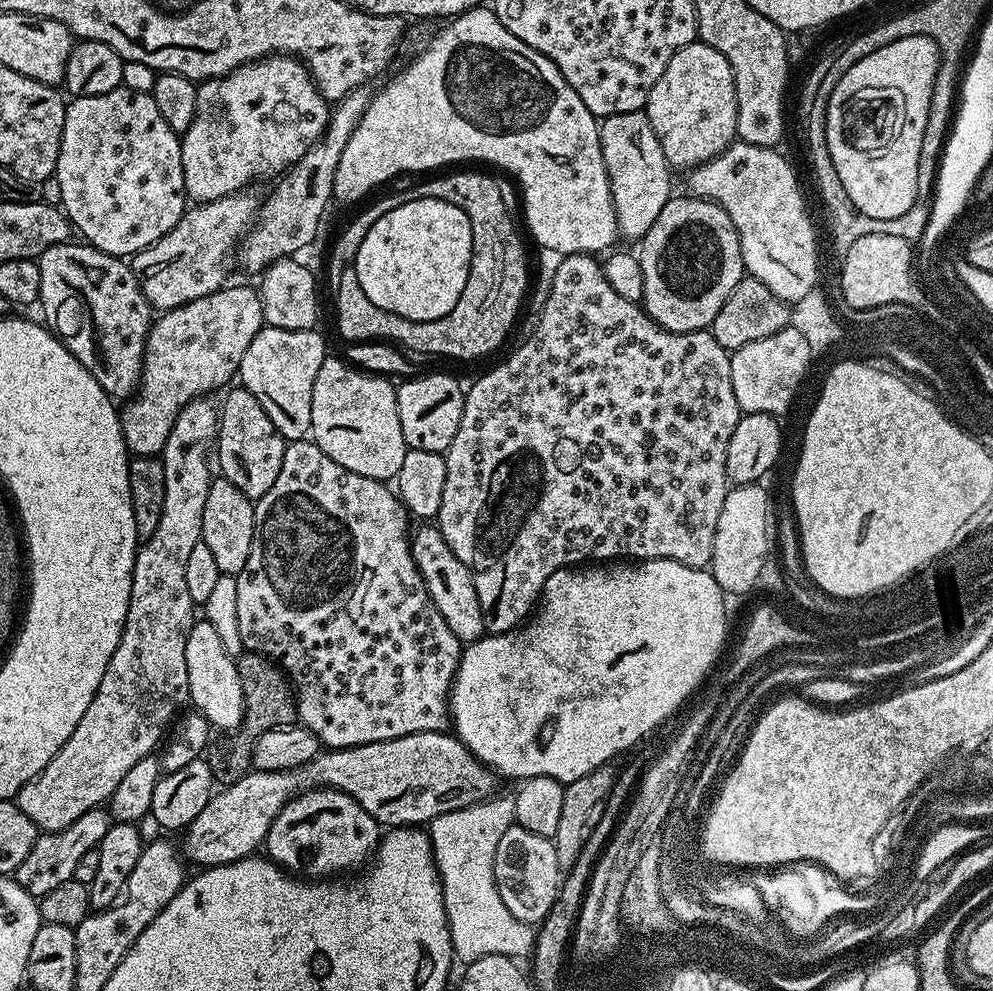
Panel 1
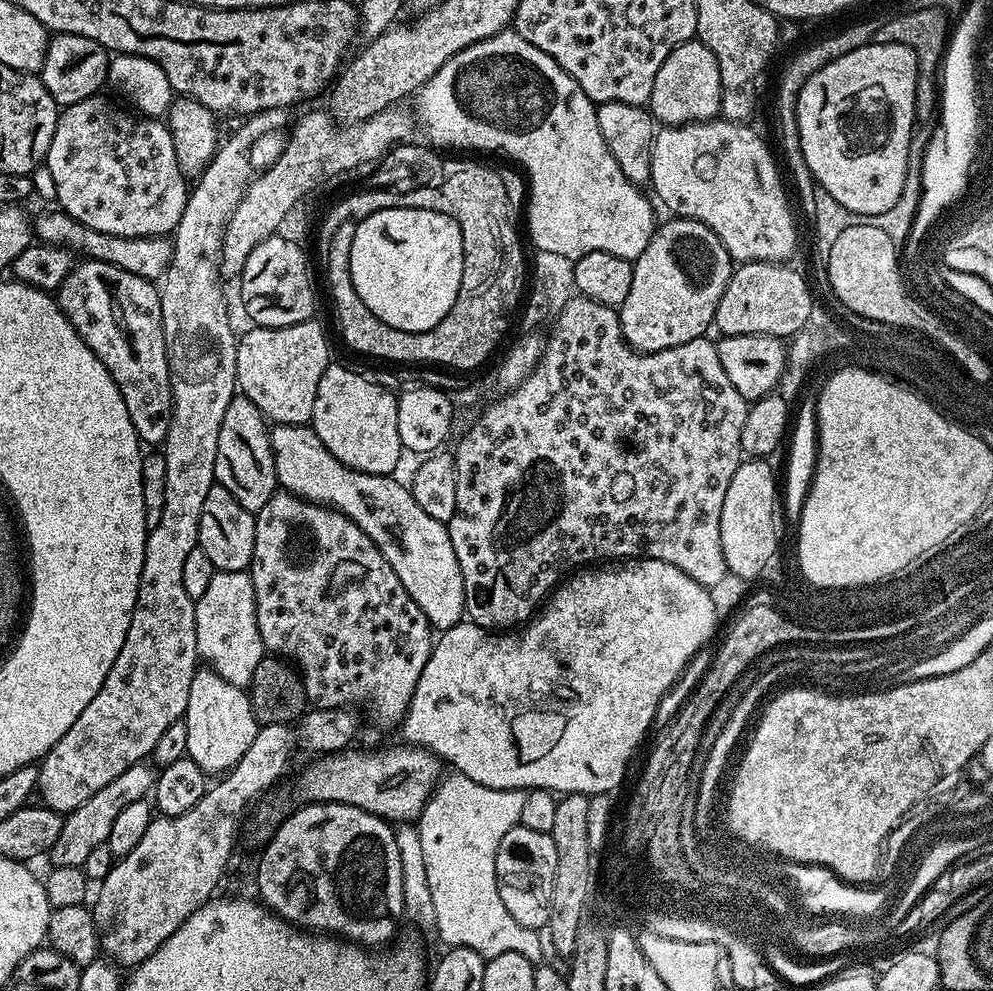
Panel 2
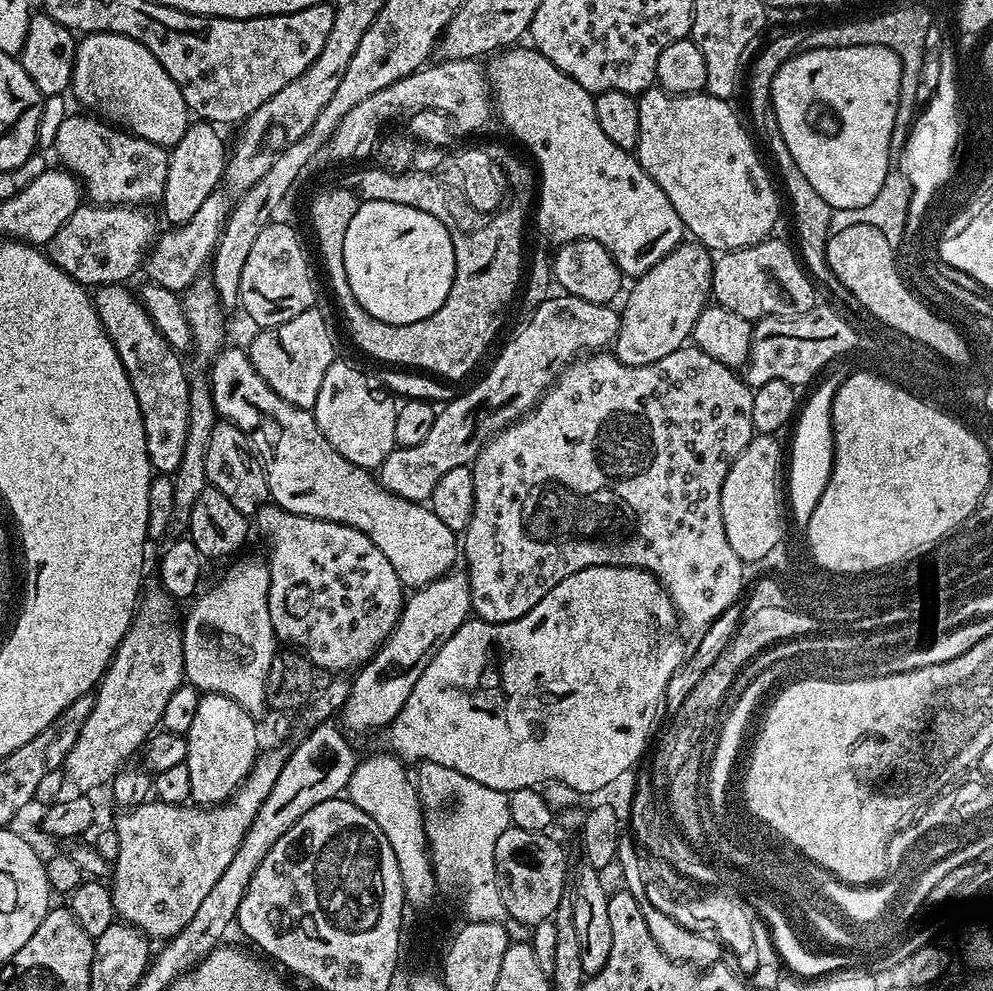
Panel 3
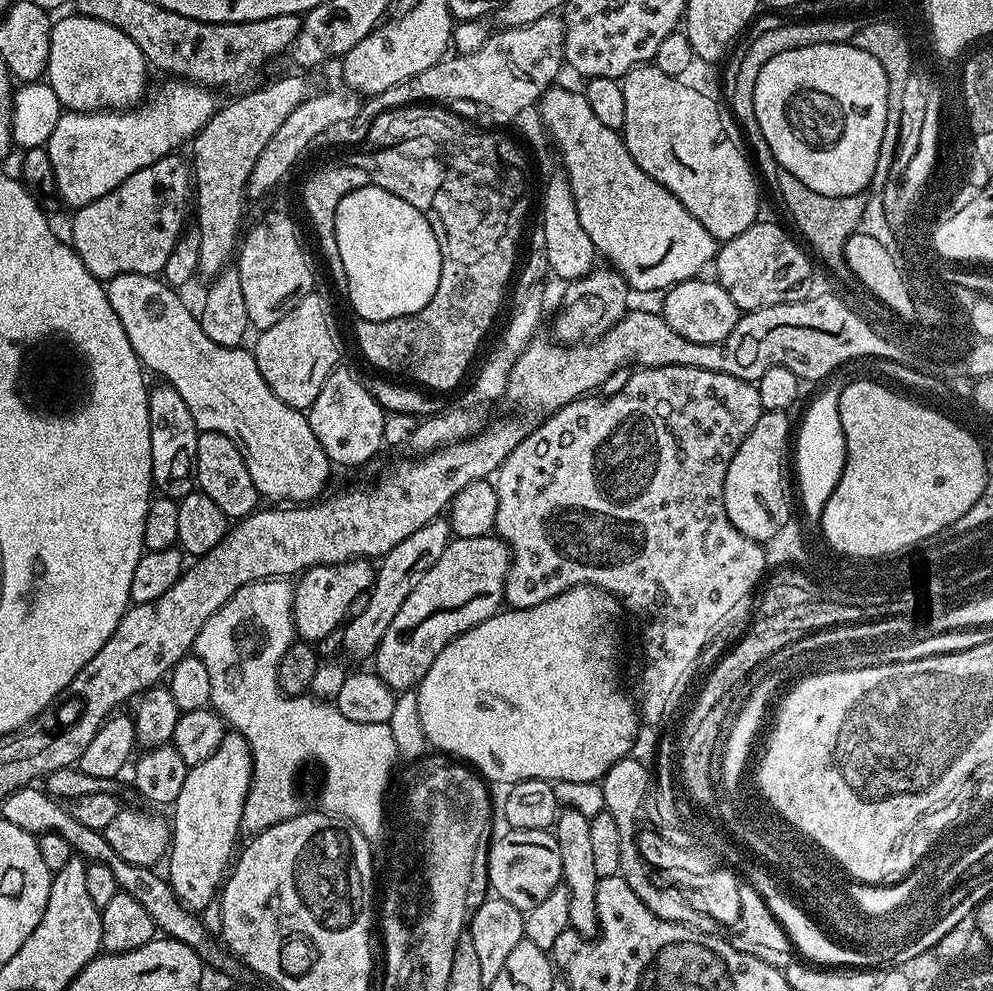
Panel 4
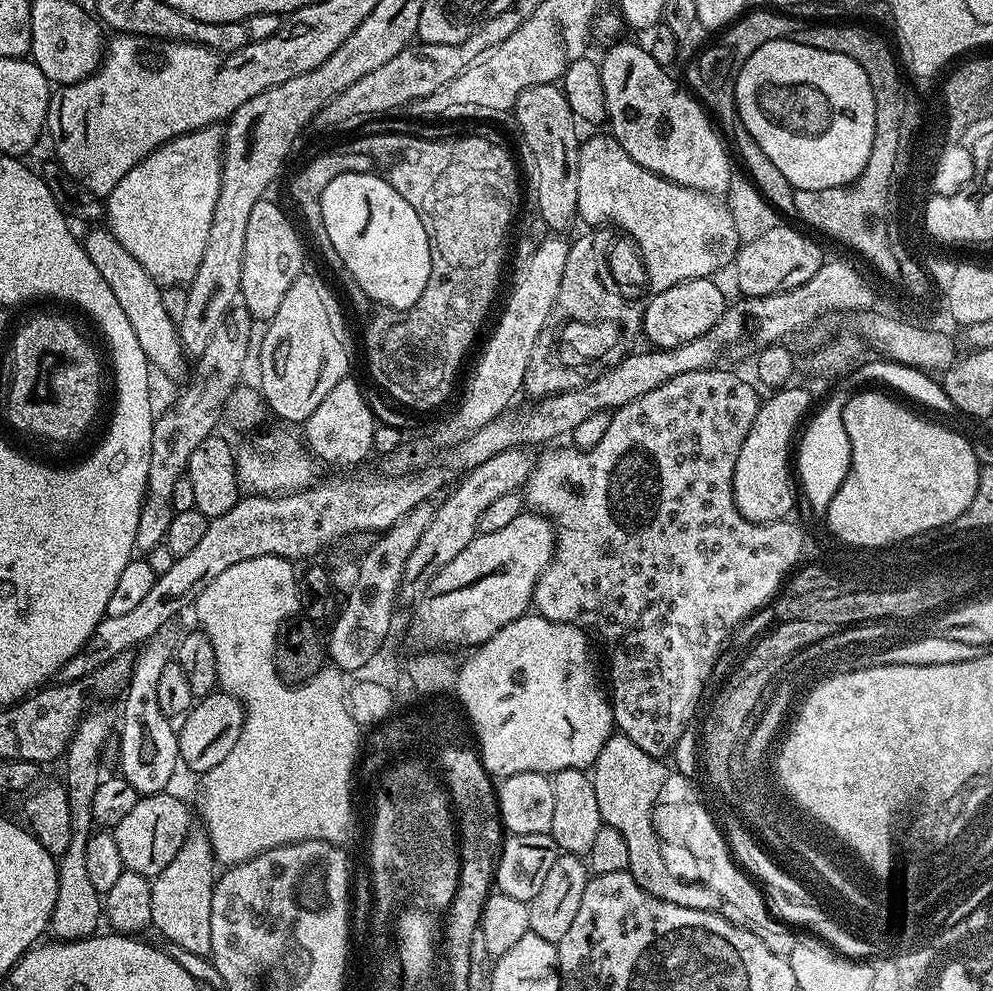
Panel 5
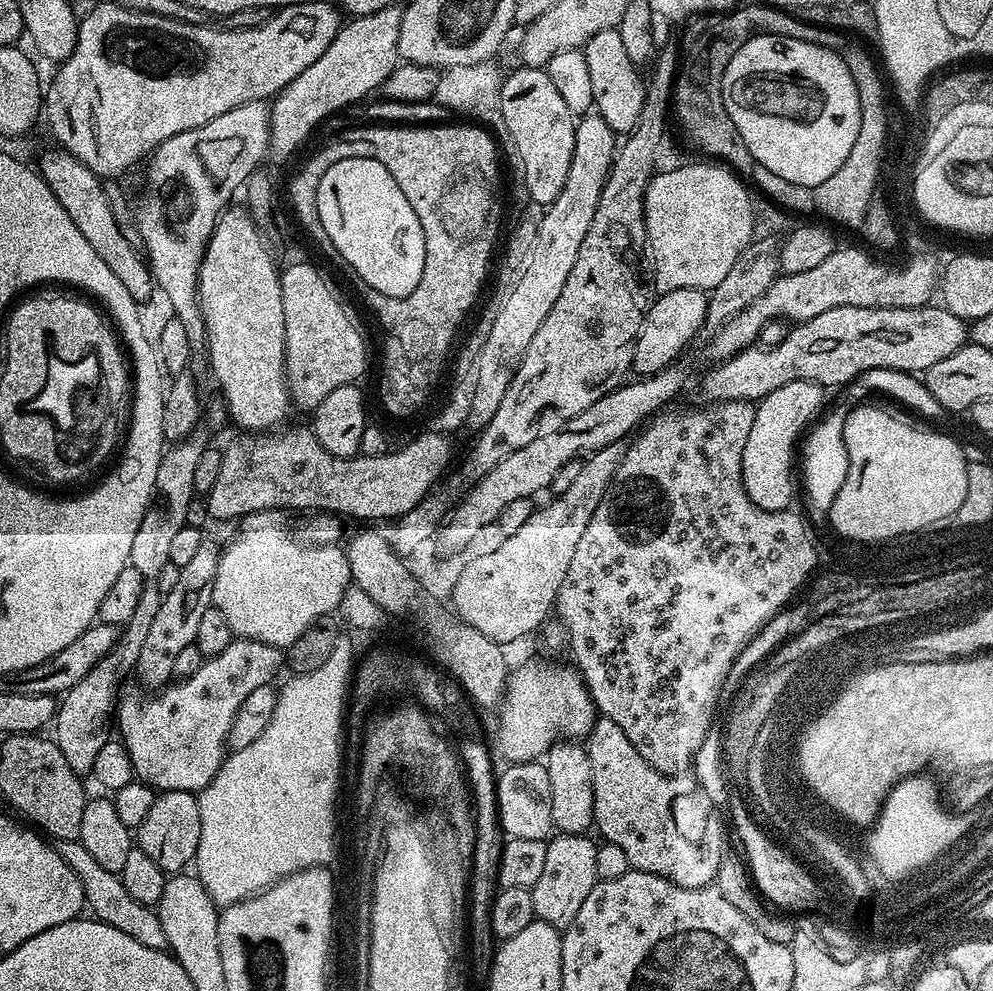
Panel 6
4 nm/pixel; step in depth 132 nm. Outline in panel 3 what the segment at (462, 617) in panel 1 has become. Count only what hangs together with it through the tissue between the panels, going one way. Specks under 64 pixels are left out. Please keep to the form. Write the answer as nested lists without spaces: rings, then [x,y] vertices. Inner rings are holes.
[[[225,347],[214,360],[211,361],[212,378],[210,385],[217,417],[221,421],[230,422],[248,436],[252,450],[260,458],[260,465],[266,474],[266,486],[271,503],[286,510],[290,514],[309,516],[319,520],[329,520],[339,524],[349,524],[359,532],[365,532],[386,554],[386,562],[394,566],[394,574],[398,574],[405,589],[415,590],[425,588],[439,576],[446,576],[453,571],[455,560],[458,560],[458,536],[450,530],[450,526],[442,523],[442,518],[432,512],[427,503],[407,500],[380,485],[379,479],[369,469],[359,468],[354,462],[342,458],[330,442],[318,430],[316,417],[307,408],[299,408],[286,402],[254,370],[252,359],[248,357],[243,347]]]

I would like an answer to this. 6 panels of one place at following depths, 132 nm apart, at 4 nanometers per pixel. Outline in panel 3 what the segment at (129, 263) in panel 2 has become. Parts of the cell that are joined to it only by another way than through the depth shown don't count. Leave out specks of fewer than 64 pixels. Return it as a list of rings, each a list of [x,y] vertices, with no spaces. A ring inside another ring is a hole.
[[[219,188],[210,194],[202,202],[198,213],[190,222],[182,225],[175,225],[168,232],[164,231],[156,238],[144,264],[144,274],[151,283],[164,287],[177,294],[186,291],[207,267],[215,253],[217,245],[220,243],[221,230],[232,210],[234,200],[230,192],[224,188]]]

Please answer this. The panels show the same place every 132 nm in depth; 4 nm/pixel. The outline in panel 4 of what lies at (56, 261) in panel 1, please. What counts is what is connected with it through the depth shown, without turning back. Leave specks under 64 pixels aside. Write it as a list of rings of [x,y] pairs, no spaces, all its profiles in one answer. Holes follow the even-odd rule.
[[[168,383],[158,384],[148,393],[152,483],[161,495],[179,500],[195,489],[197,446],[201,431],[196,428],[194,418],[178,391]]]

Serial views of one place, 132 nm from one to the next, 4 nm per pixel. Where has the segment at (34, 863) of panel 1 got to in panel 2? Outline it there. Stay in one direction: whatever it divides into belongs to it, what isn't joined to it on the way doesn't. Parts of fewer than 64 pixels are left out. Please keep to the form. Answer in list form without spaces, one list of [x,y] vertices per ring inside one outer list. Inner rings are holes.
[[[141,762],[130,766],[130,770],[122,770],[122,774],[118,774],[118,778],[110,782],[110,786],[102,786],[102,790],[94,794],[94,798],[86,798],[82,806],[67,813],[62,822],[62,831],[58,834],[50,853],[51,863],[55,866],[83,868],[89,854],[108,842],[110,826],[114,826],[118,814],[122,814],[122,810],[126,810],[130,802],[145,799],[155,789],[157,775],[157,769],[151,763]]]

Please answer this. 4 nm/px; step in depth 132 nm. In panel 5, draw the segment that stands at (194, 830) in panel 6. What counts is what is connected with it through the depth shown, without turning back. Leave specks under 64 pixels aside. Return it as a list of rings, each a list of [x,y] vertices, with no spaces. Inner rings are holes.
[[[165,790],[141,795],[130,814],[126,814],[122,822],[114,825],[118,854],[122,854],[122,862],[127,871],[149,878],[159,876],[162,870],[166,870],[166,866],[170,866],[170,862],[174,862],[174,854],[182,850],[193,831],[191,810],[170,793]]]

